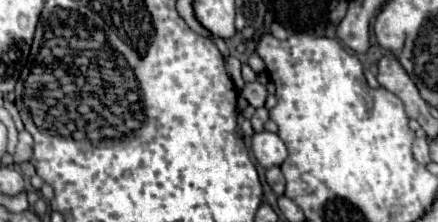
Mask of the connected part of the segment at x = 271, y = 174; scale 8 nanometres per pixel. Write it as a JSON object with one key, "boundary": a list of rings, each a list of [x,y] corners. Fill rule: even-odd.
{"boundary":[[[278,166],[266,170],[266,180],[268,180],[268,184],[270,184],[270,188],[274,190],[276,196],[282,196],[284,194],[284,184],[286,182],[284,182],[284,176],[282,176],[282,172],[280,172]]]}

